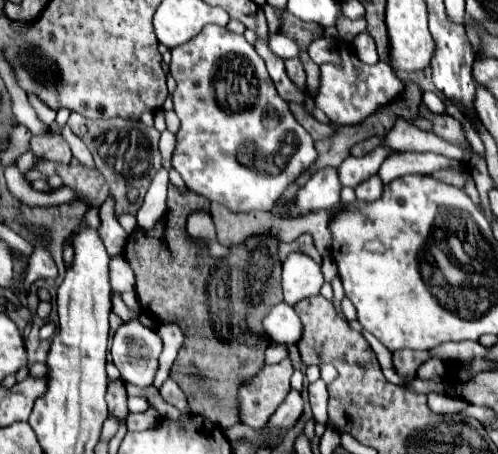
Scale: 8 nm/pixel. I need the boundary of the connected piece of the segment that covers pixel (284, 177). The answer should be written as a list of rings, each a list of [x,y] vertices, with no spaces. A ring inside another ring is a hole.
[[[208,26],[204,28],[196,38],[188,40],[186,44],[180,44],[176,48],[172,48],[172,62],[170,62],[170,72],[176,80],[176,90],[172,92],[172,100],[174,100],[174,110],[182,122],[180,130],[178,130],[178,144],[176,144],[176,150],[174,150],[174,156],[172,156],[172,170],[176,170],[184,184],[188,186],[188,190],[200,194],[200,196],[206,196],[214,202],[220,202],[224,204],[226,208],[230,208],[232,212],[250,212],[250,210],[272,210],[272,206],[276,204],[276,200],[282,196],[282,192],[286,190],[288,184],[292,184],[292,180],[296,180],[296,176],[300,176],[300,172],[304,172],[318,156],[316,148],[314,148],[314,140],[312,136],[296,122],[294,114],[290,112],[288,108],[288,102],[282,100],[266,72],[266,64],[264,60],[256,54],[254,46],[246,42],[244,36],[240,34],[234,34],[230,32],[228,28],[222,28],[222,26]]]

